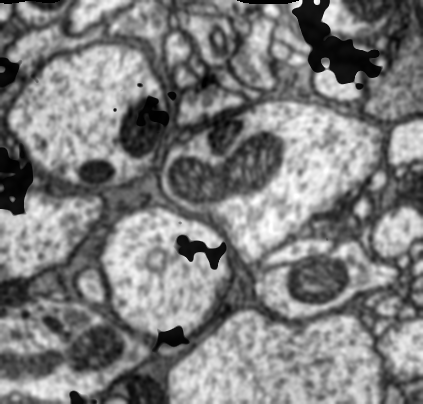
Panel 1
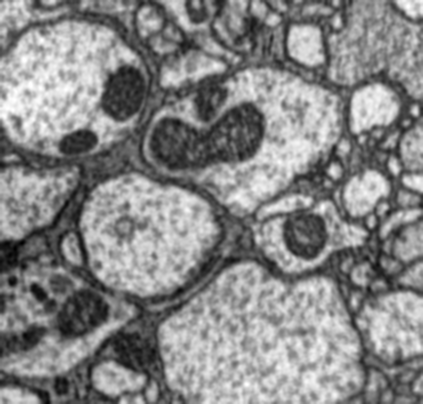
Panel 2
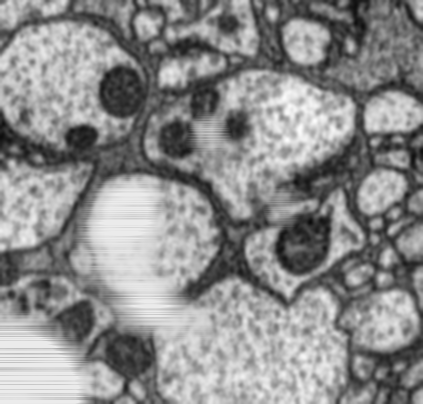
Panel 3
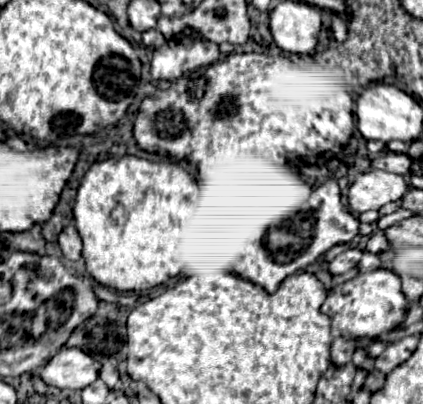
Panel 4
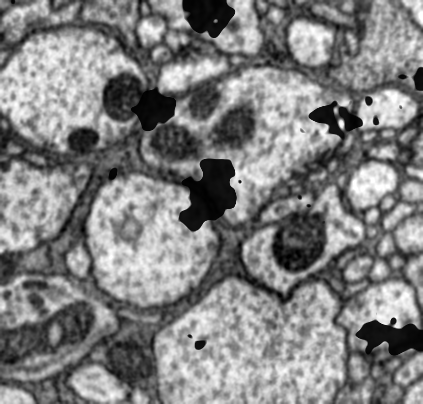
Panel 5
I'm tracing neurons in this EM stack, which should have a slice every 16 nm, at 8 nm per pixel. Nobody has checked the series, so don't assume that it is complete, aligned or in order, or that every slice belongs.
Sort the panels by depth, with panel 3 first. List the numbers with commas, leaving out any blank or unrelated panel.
3, 4, 5, 1, 2

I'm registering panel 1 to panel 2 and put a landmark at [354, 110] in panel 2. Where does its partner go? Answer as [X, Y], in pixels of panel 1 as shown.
[394, 143]

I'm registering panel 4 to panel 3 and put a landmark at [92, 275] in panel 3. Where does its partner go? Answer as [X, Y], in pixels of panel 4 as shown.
[80, 260]

